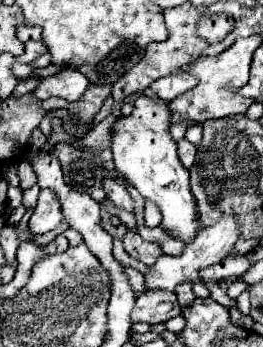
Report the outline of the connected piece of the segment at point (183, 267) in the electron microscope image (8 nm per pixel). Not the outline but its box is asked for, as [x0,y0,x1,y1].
[144,216,238,290]

